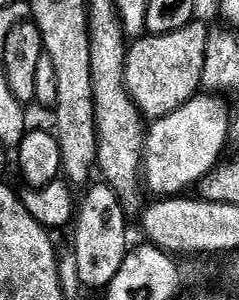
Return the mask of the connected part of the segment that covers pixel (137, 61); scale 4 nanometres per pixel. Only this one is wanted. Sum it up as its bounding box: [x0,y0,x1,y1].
[125,20,210,120]

